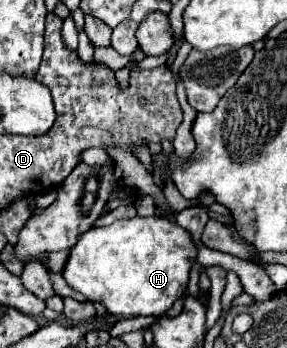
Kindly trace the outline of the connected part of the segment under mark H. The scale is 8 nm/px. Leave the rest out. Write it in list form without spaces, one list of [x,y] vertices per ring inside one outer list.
[[[135,216],[131,220],[117,220],[111,226],[91,228],[89,232],[85,232],[85,236],[81,236],[81,240],[73,246],[69,254],[63,278],[71,288],[85,294],[89,302],[101,302],[113,316],[163,316],[173,306],[173,302],[185,294],[189,272],[195,260],[197,246],[189,230],[167,218]]]

